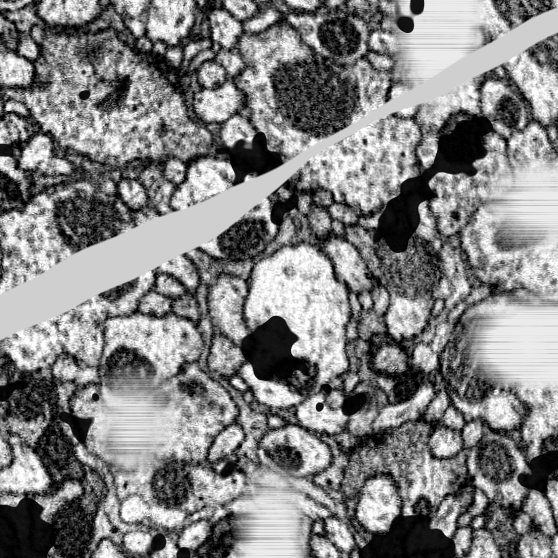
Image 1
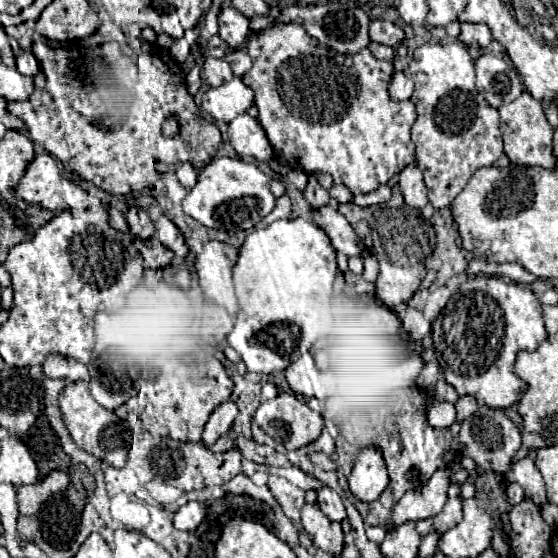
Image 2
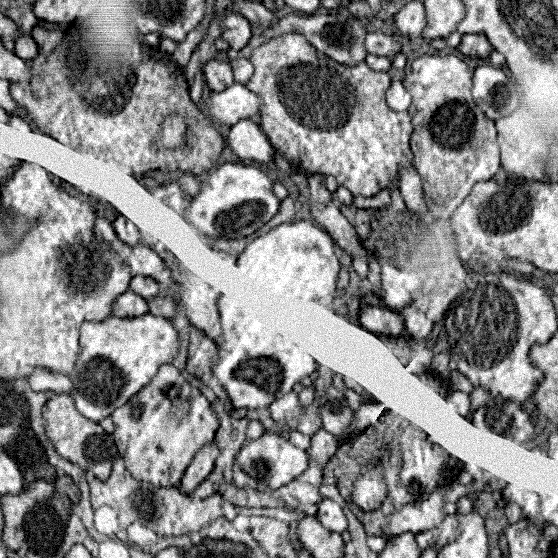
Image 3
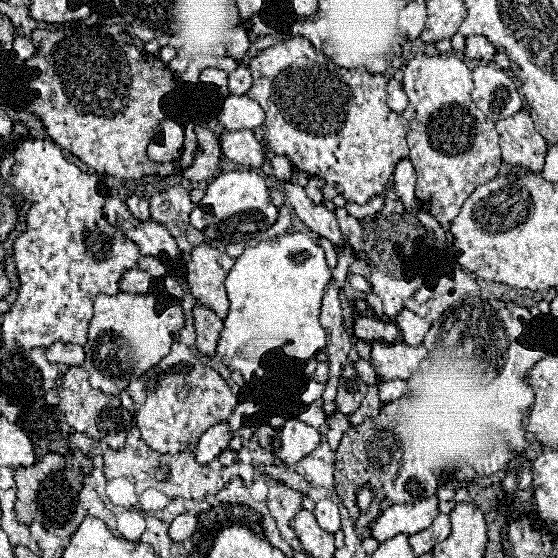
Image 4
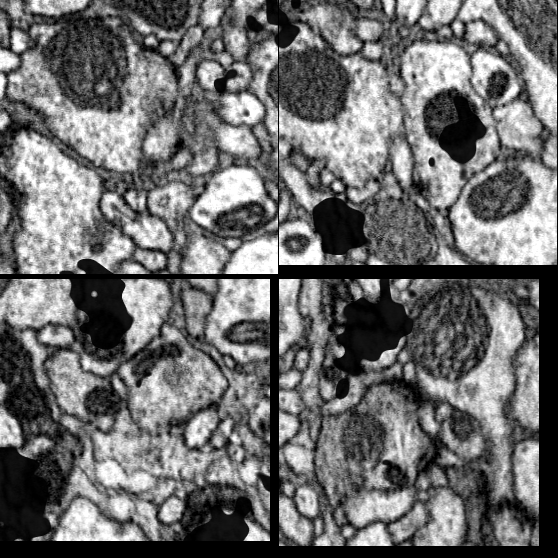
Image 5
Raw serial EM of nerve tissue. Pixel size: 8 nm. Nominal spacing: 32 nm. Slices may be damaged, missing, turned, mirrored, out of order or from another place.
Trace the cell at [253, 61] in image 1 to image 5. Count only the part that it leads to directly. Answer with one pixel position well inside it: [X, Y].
[336, 109]

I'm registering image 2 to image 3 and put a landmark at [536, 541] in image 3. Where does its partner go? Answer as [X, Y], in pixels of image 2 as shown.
[539, 522]

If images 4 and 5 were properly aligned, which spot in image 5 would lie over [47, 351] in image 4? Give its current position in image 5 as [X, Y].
[37, 334]

